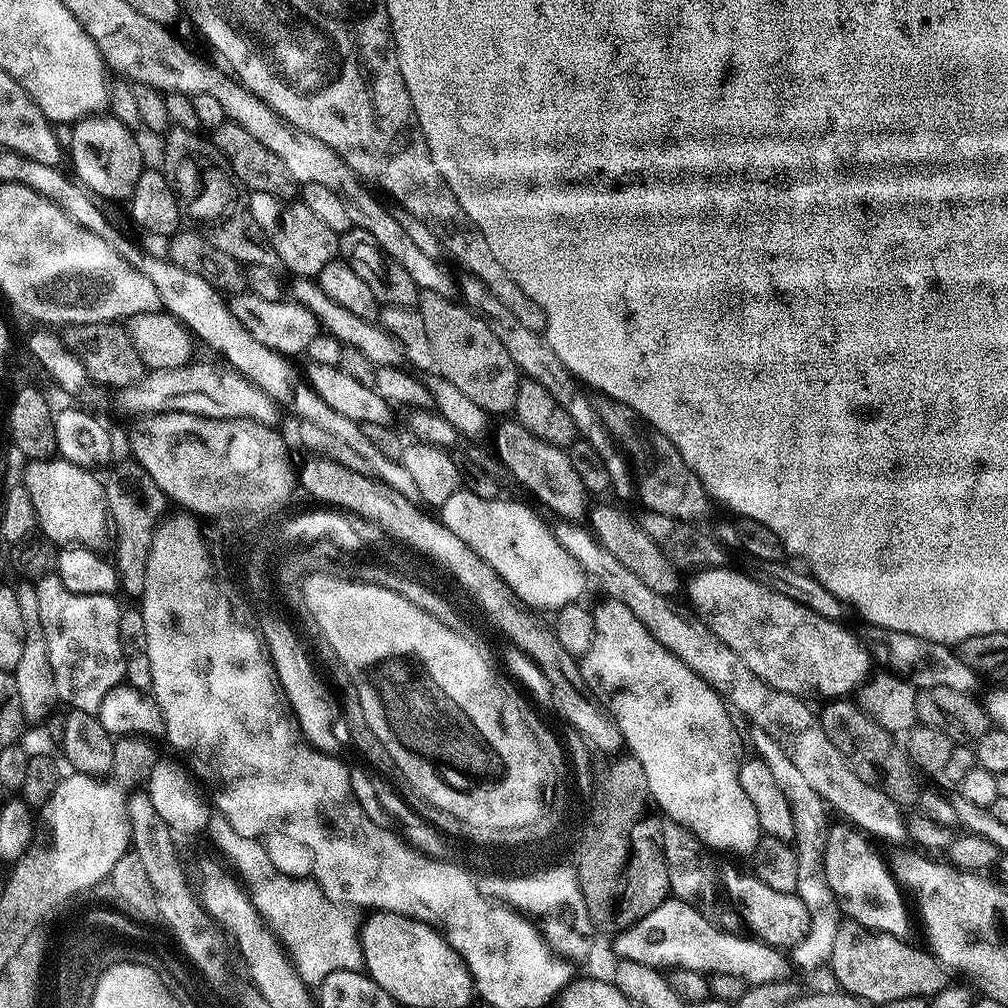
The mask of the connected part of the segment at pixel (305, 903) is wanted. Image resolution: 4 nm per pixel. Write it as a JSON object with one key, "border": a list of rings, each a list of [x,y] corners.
{"border":[[[217,815],[211,821],[211,832],[221,854],[229,860],[227,863],[242,881],[252,905],[260,911],[260,917],[284,945],[284,951],[305,984],[318,986],[338,970],[356,970],[361,967],[358,924],[352,921],[353,913],[345,905],[328,900],[324,891],[311,878],[284,875],[274,866],[270,854],[257,840],[239,836],[224,816]]]}

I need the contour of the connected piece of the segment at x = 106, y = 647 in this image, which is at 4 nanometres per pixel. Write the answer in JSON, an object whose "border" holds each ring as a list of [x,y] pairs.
{"border":[[[54,574],[35,581],[35,586],[57,701],[77,712],[95,714],[102,698],[125,683],[126,662],[120,641],[122,604],[115,595],[74,594]]]}

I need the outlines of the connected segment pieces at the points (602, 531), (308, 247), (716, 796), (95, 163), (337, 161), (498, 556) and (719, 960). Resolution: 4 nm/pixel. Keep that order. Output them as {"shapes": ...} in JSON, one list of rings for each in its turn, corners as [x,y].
{"shapes":[[[[604,504],[598,505],[591,512],[592,509],[587,513],[586,520],[593,537],[602,547],[610,550],[610,554],[614,554],[614,558],[618,558],[618,562],[622,562],[626,570],[631,570],[636,577],[642,578],[642,582],[646,582],[646,586],[650,586],[654,594],[672,598],[679,588],[681,591],[681,573],[670,562],[670,558],[666,558],[666,554],[657,546],[654,538],[650,538],[650,534],[646,534],[646,530],[640,527],[635,519],[631,520],[620,508],[607,508]]],[[[254,192],[248,196],[250,214],[254,214],[254,222],[262,230],[264,239],[268,241],[278,254],[281,265],[292,271],[293,277],[319,277],[322,266],[338,256],[338,234],[325,226],[312,211],[299,202],[285,202],[270,194]]],[[[607,598],[601,601],[592,608],[594,642],[580,660],[585,689],[618,726],[627,751],[642,762],[648,796],[656,799],[659,811],[669,821],[688,828],[709,849],[721,848],[724,852],[751,857],[760,847],[762,833],[758,814],[754,814],[754,802],[746,798],[742,782],[738,782],[742,763],[740,736],[736,733],[729,705],[709,684],[702,682],[682,658],[674,658],[674,654],[670,654],[670,650],[666,650],[666,646],[662,646],[662,642],[658,642],[658,638],[622,606],[622,602]]],[[[97,114],[79,121],[72,132],[72,168],[75,179],[92,196],[100,196],[104,202],[110,200],[131,201],[138,178],[146,171],[140,144],[132,132],[120,120],[109,114]]],[[[190,51],[184,54],[182,68],[188,68],[188,72],[180,74],[180,94],[190,97],[197,96],[200,93],[208,93],[222,103],[222,110],[225,117],[236,123],[247,133],[257,138],[262,146],[268,150],[273,150],[278,158],[285,162],[289,167],[298,184],[306,185],[310,182],[319,182],[322,186],[327,186],[334,194],[341,199],[342,206],[345,207],[345,213],[349,215],[352,227],[366,230],[369,239],[375,241],[380,249],[392,260],[399,263],[406,274],[410,275],[414,284],[420,287],[421,291],[429,291],[440,295],[449,293],[452,280],[448,273],[444,272],[437,260],[427,257],[425,253],[398,224],[395,213],[382,206],[381,202],[370,192],[372,191],[355,172],[345,165],[343,155],[334,150],[330,150],[324,142],[319,142],[318,138],[300,132],[291,125],[285,124],[279,115],[265,101],[263,97],[256,96],[245,87],[240,81],[236,80],[229,73],[224,74],[220,69],[204,64],[196,59],[196,56]]],[[[461,490],[450,494],[450,498],[446,498],[446,502],[439,505],[438,512],[440,512],[438,513],[440,523],[449,532],[453,532],[470,551],[481,556],[490,566],[494,566],[494,570],[498,570],[506,586],[510,586],[510,590],[514,590],[516,597],[529,608],[559,610],[568,604],[577,603],[583,597],[580,595],[584,592],[584,584],[586,585],[584,571],[580,569],[578,562],[574,562],[574,558],[570,558],[570,554],[566,554],[566,550],[562,550],[551,527],[547,523],[544,525],[524,505],[503,498],[483,500],[473,492]]],[[[684,898],[664,900],[657,908],[650,910],[650,914],[646,914],[646,918],[642,918],[637,924],[625,928],[623,932],[615,933],[613,940],[616,941],[612,944],[613,950],[617,952],[621,961],[629,960],[657,970],[685,968],[705,974],[730,974],[734,978],[743,980],[748,986],[775,984],[785,979],[784,975],[787,974],[788,968],[790,969],[790,964],[781,949],[759,942],[754,938],[746,940],[742,936],[731,936],[731,931],[720,926],[715,928],[692,904],[695,903]]]]}

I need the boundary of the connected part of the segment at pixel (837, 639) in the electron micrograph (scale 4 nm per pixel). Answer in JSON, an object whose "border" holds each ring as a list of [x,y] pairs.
{"border":[[[728,567],[699,571],[694,580],[687,581],[686,592],[688,588],[704,625],[718,634],[758,678],[801,698],[844,698],[869,679],[873,657],[843,628],[843,623],[820,617],[759,579],[751,580],[746,573]]]}

